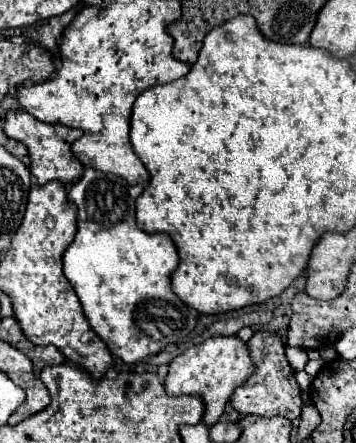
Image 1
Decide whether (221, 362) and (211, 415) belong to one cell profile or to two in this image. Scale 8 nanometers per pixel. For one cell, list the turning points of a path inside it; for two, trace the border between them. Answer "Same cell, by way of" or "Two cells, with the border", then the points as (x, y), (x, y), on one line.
Same cell, by way of (221, 402)

